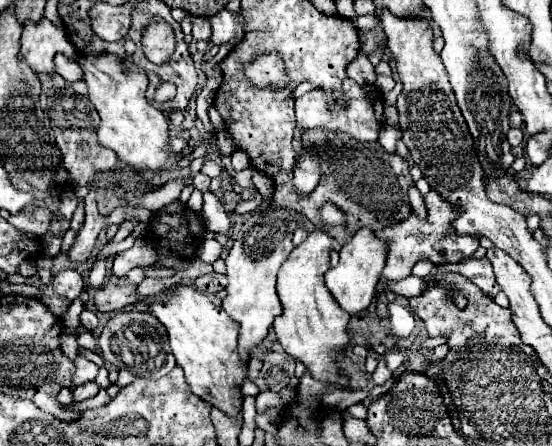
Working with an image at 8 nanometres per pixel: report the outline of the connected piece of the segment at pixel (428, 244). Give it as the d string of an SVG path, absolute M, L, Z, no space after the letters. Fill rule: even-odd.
M430 191L424 199L426 209L428 209L428 217L426 221L420 221L414 213L402 221L400 225L382 229L376 233L376 237L380 241L386 243L386 267L382 271L384 279L404 279L410 275L412 267L416 261L420 259L428 259L436 265L448 261L448 263L460 263L466 257L472 257L474 251L480 247L478 237L456 237L456 235L448 235L446 229L452 223L452 217L456 217L456 213L460 213L460 209L452 209L452 205L444 203L436 191Z

